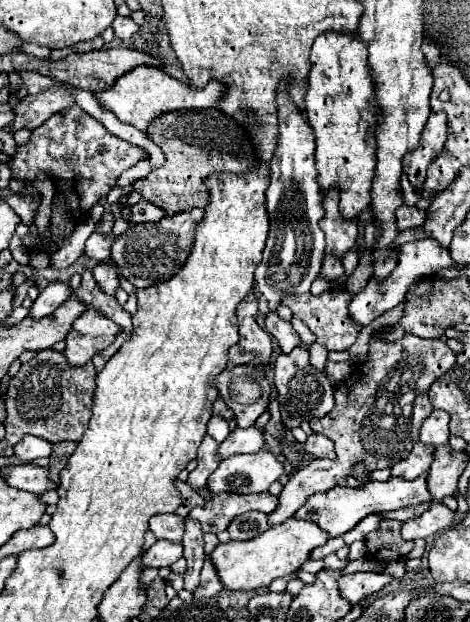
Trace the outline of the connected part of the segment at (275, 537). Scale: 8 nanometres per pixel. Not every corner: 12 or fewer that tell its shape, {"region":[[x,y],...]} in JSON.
{"region":[[287,519],[209,559],[231,591],[287,577],[325,545],[315,523]]}

